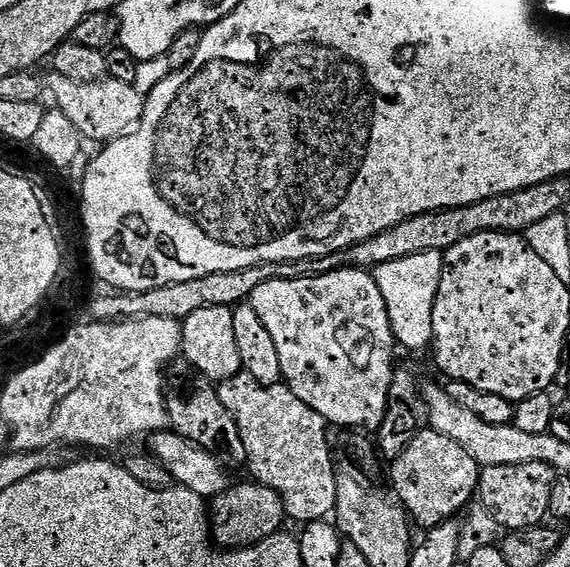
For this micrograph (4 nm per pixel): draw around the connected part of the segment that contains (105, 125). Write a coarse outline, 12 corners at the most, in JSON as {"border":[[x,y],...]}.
{"border":[[52,72],[55,107],[85,141],[111,144],[140,123],[146,96],[111,78]]}

